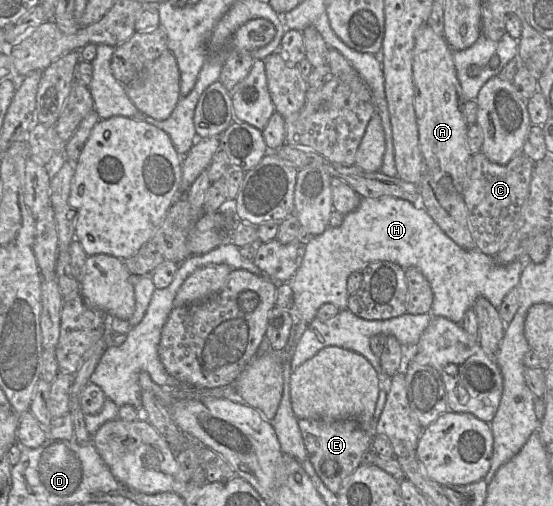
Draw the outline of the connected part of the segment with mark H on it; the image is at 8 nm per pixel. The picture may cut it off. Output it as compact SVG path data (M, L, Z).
M393 196L361 198L358 208L346 214L340 226L328 226L323 233L313 236L306 245L300 267L287 282L294 296L290 310L292 327L287 346L282 351L282 399L275 417L269 422L283 454L300 463L307 459L308 454L291 405L290 362L294 349L323 304L332 303L339 310L347 308L350 296L347 291L348 277L375 261L389 261L403 269L418 268L433 292L431 315L447 318L460 325L465 312L473 307L478 297L486 298L499 309L504 297L518 286L523 270L531 262L527 256L508 265L501 265L495 256L486 255L477 248L463 249L442 231L425 209Z

